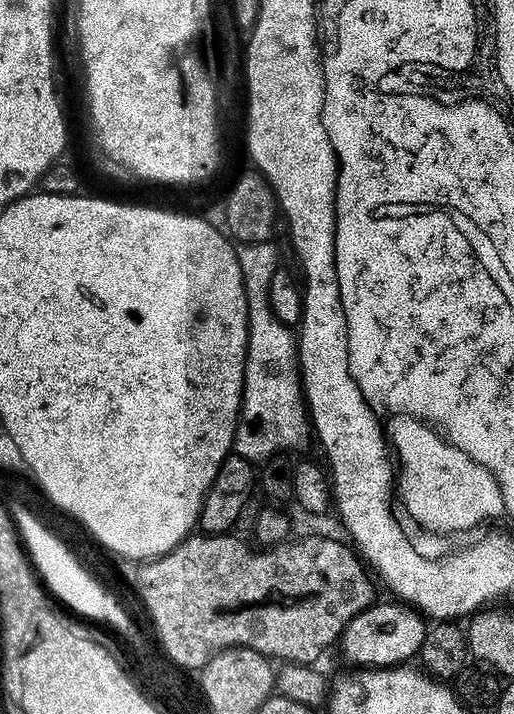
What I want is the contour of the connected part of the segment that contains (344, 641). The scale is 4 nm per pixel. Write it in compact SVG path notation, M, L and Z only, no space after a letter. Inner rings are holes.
M375 603L356 615L344 628L338 644L351 667L397 667L419 655L428 629L425 619L411 607L391 603Z

